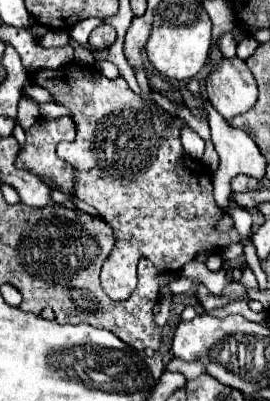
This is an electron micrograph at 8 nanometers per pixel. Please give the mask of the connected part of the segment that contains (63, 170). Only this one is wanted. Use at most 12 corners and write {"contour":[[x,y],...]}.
{"contour":[[68,116],[38,118],[26,130],[16,168],[74,194],[74,168],[56,156],[74,140]]}

